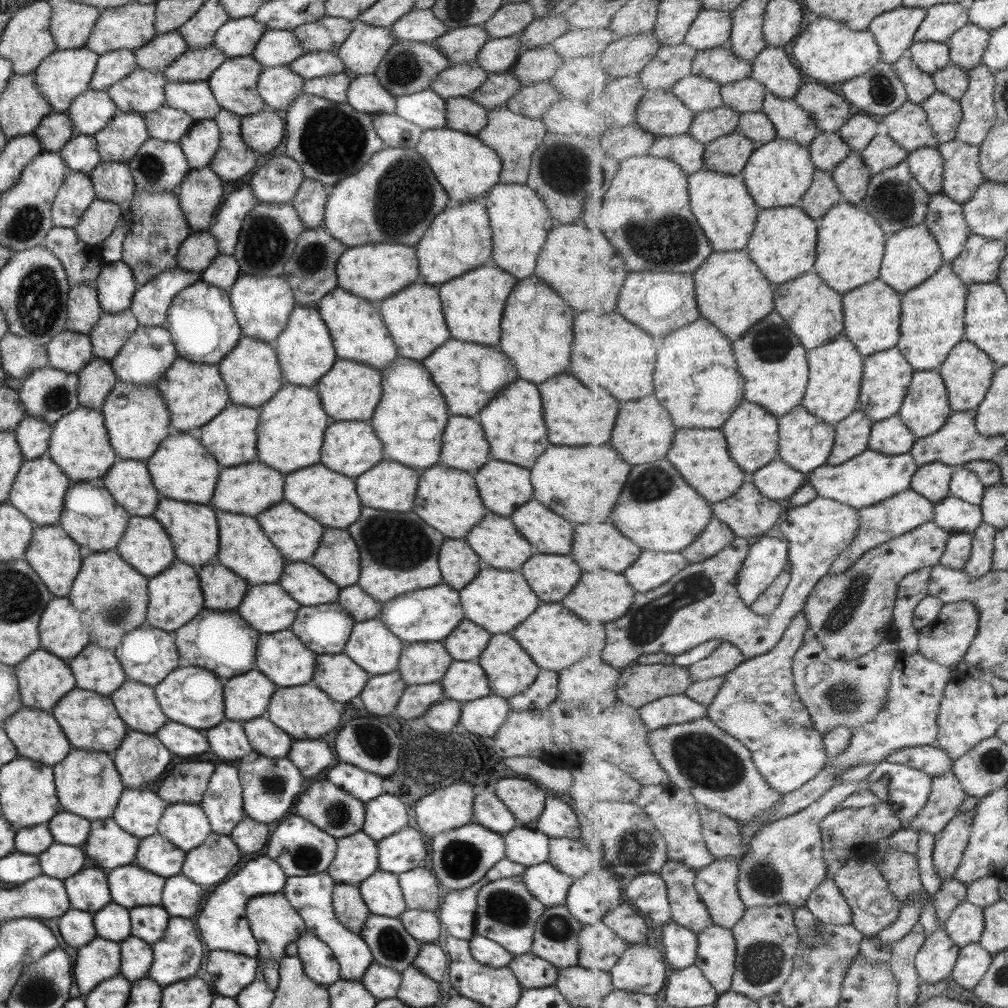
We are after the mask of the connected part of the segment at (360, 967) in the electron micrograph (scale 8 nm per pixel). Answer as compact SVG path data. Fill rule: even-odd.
M326 871L316 872L309 876L289 876L286 877L281 894L302 918L304 928L315 934L321 942L329 945L338 962L340 978L360 982L366 968L372 963L372 954L359 935L349 932L334 917L331 904L333 885L334 882Z

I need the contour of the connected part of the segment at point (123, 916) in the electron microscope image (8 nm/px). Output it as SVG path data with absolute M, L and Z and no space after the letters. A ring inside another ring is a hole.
M113 902L92 913L92 923L96 936L103 940L119 943L130 936L128 909Z

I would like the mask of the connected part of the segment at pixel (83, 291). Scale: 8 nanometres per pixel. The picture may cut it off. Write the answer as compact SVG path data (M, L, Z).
M93 283L70 286L66 302L65 330L88 335L102 312Z

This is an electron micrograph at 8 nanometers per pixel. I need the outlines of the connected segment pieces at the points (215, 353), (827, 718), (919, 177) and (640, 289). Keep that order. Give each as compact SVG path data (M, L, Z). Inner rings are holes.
M201 280L182 288L173 297L167 308L165 329L169 332L176 356L197 364L217 365L233 350L242 335L227 291Z
M893 635L868 655L851 661L833 659L817 638L809 637L793 660L793 674L796 691L808 706L817 732L827 734L838 727L861 729L873 723L888 703L892 672L900 658L899 642Z
M925 147L911 152L906 160L913 177L931 195L944 187L945 159L938 148Z
M631 272L621 289L617 311L652 336L667 336L700 319L693 274L681 272Z

